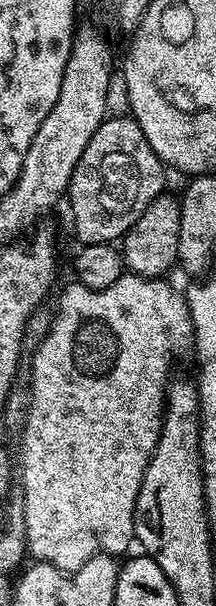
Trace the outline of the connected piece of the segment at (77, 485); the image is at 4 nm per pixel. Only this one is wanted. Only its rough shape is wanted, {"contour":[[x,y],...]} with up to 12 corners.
{"contour":[[60,295],[19,432],[27,554],[133,546],[188,300]]}

